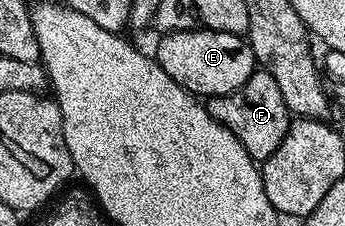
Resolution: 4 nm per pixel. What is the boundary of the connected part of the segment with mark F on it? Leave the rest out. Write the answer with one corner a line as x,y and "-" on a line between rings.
262,70
255,71
249,82
245,82
245,86
241,86
233,94
212,96
206,101
206,105
209,114
228,128
233,138
237,138
237,142
245,146
247,153
256,162
268,160
273,150
281,146
281,138
285,138
293,119
293,114
285,106
285,98
281,98
277,78

